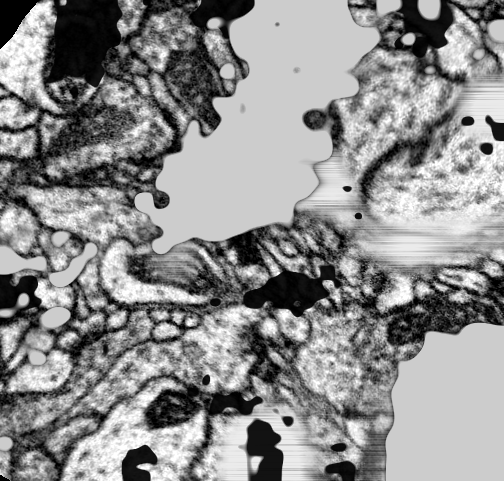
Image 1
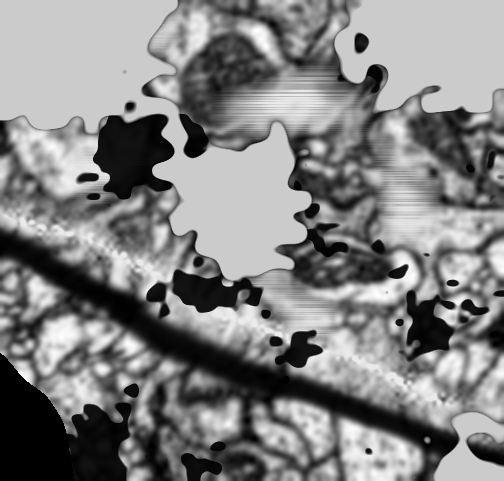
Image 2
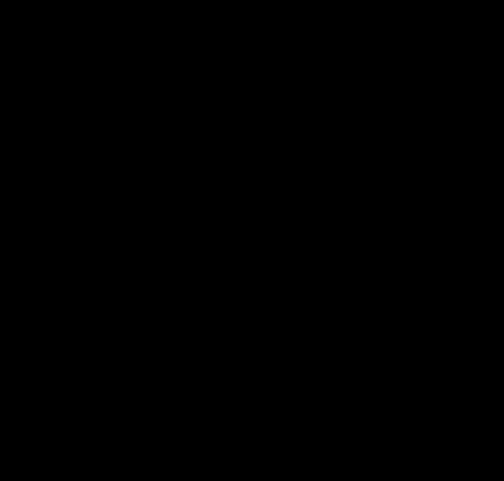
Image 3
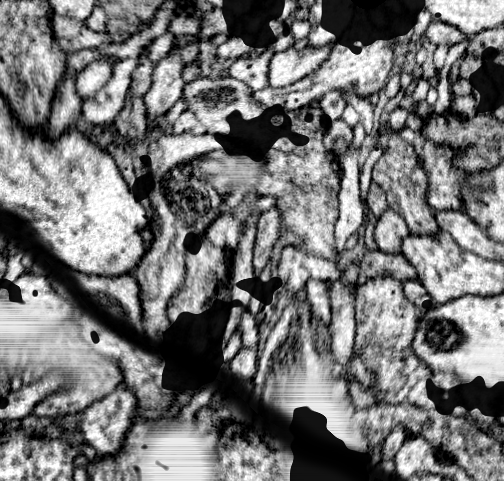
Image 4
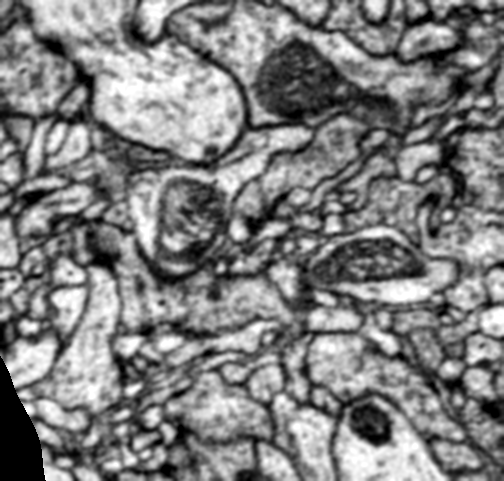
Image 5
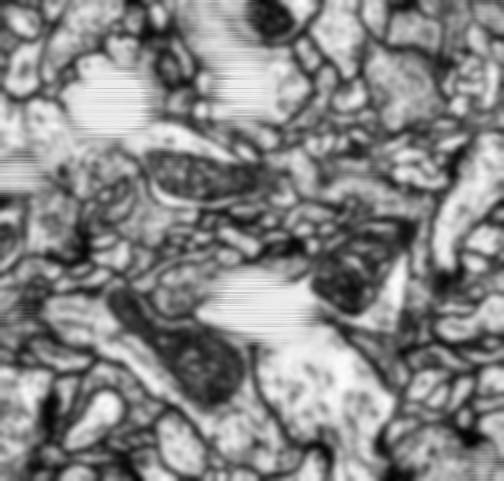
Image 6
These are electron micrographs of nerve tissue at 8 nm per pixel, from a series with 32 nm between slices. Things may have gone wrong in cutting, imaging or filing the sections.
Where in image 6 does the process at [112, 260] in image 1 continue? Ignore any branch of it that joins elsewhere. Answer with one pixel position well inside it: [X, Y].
[185, 170]

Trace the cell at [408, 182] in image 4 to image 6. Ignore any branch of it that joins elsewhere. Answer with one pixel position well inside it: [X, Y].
[407, 88]

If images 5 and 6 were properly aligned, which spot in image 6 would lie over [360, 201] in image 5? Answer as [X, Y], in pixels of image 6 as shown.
[172, 233]

